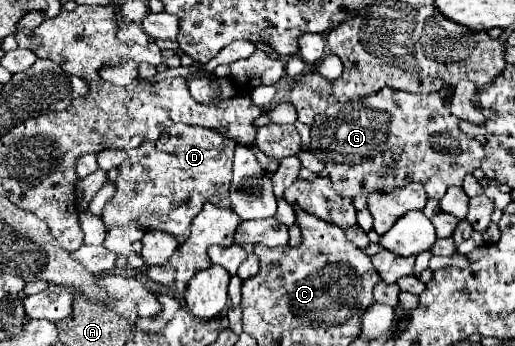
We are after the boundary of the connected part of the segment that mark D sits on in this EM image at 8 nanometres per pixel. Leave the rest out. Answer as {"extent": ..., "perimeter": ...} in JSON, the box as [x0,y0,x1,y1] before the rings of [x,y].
{"extent":[102,124,236,244],"perimeter":[[[174,124],[172,134],[162,134],[158,140],[154,142],[144,142],[140,148],[134,148],[134,150],[128,150],[128,158],[126,162],[120,166],[120,178],[116,182],[116,192],[114,196],[108,200],[108,204],[104,206],[102,210],[102,220],[106,224],[106,228],[114,228],[114,226],[124,226],[128,222],[136,222],[142,230],[162,230],[162,232],[168,232],[172,234],[180,244],[186,242],[186,238],[190,236],[190,224],[194,220],[194,216],[202,210],[202,206],[206,202],[212,202],[220,208],[230,208],[230,200],[228,200],[228,188],[230,188],[230,162],[234,158],[234,148],[236,148],[236,142],[230,142],[230,138],[222,138],[222,134],[214,132],[214,130],[206,130],[206,128],[198,128],[198,126],[186,126],[186,124]]]}

